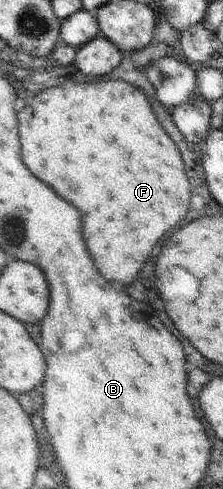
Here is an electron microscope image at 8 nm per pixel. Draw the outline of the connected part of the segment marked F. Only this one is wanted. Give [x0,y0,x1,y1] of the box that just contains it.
[17,81,190,285]

